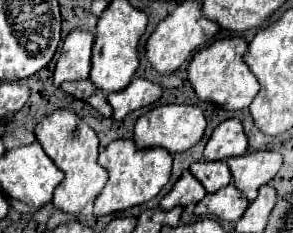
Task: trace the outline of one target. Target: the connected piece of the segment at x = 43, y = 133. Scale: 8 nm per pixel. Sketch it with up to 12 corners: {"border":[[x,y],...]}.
{"border":[[67,109],[35,137],[65,179],[53,205],[77,217],[109,179],[99,139]]}

